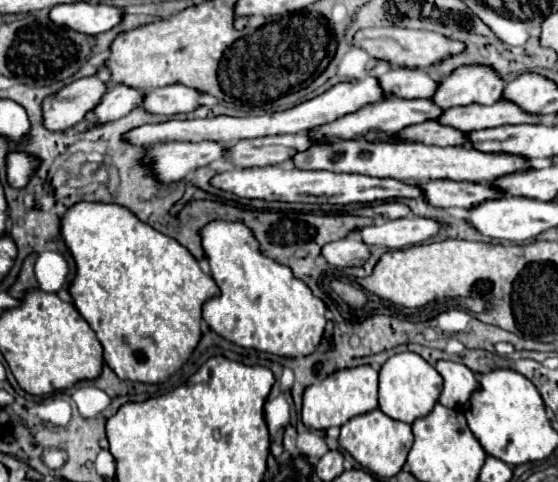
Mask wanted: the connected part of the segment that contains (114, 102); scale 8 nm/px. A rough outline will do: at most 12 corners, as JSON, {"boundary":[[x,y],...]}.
{"boundary":[[116,84],[90,116],[98,122],[118,120],[140,108],[146,92]]}

